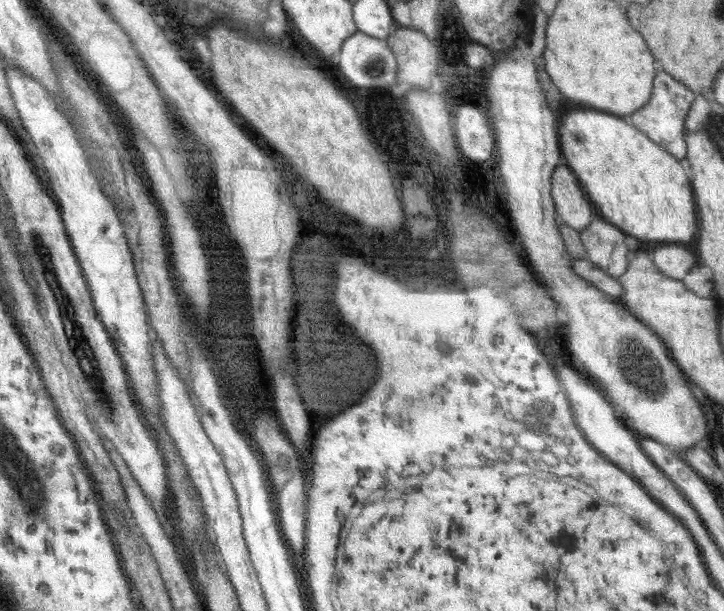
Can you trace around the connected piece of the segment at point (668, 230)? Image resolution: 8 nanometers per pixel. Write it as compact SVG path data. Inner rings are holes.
M568 110L566 114L562 114L559 130L562 154L566 158L564 164L577 176L587 198L594 205L596 216L605 218L606 222L619 226L626 234L638 240L682 243L687 246L695 244L699 230L697 203L678 158L658 146L649 135L638 130L626 118L601 110Z

